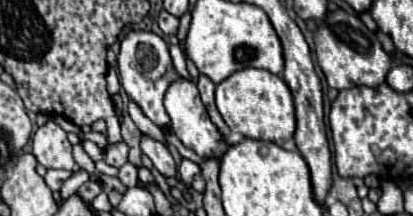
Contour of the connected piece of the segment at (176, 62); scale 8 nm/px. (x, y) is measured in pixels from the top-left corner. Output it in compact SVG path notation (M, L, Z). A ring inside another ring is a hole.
M175 44L175 46L171 46L169 48L171 58L173 58L173 66L177 68L177 72L181 74L181 76L187 76L187 80L191 80L193 82L193 78L191 78L191 74L189 74L189 70L187 70L187 66L185 66L185 56L183 56L183 52L179 50L179 46Z

